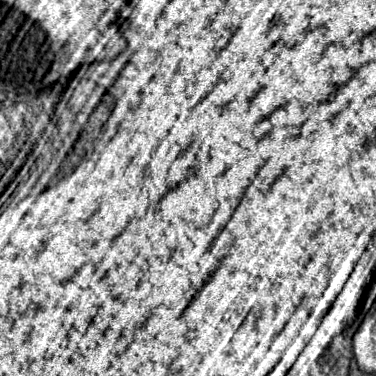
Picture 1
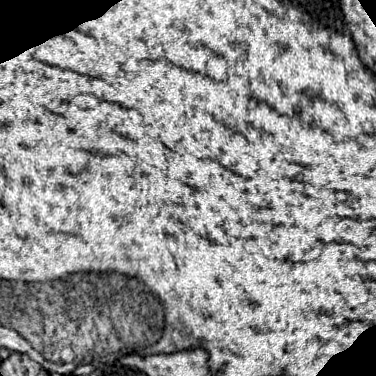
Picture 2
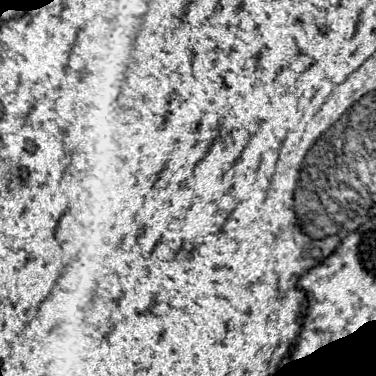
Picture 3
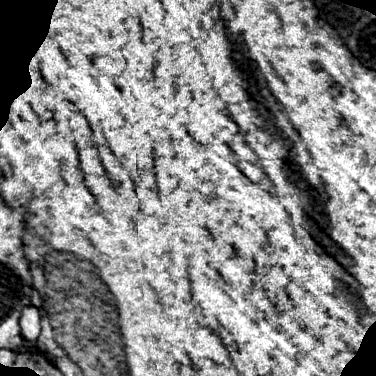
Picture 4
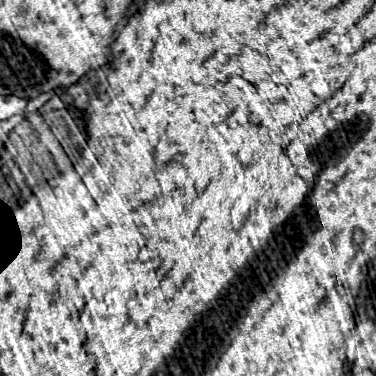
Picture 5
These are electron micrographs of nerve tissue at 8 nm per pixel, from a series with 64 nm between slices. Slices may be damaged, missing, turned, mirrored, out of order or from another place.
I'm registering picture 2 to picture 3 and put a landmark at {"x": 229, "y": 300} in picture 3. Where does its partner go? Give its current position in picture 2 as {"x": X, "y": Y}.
{"x": 244, "y": 300}

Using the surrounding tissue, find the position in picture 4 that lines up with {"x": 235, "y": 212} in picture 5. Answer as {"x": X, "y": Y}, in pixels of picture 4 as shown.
{"x": 208, "y": 137}

